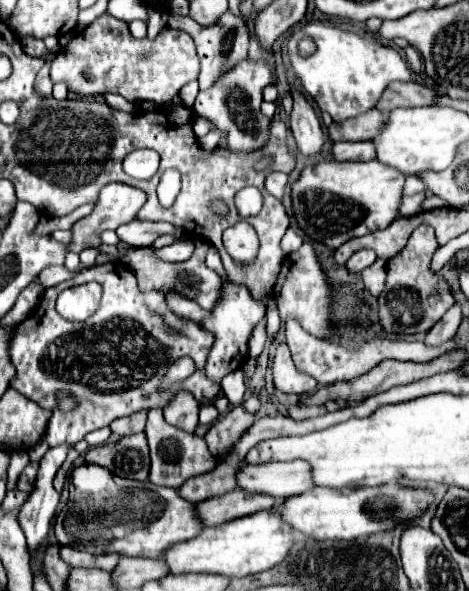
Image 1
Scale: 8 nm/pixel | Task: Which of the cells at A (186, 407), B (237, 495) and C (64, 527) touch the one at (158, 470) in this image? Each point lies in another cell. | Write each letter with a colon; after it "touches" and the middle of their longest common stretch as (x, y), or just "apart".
A: touches (176, 426)
B: apart
C: touches (161, 485)

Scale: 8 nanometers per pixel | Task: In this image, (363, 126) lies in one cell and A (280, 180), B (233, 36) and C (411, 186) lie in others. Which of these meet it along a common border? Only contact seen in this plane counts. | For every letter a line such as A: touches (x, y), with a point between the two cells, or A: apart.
A: apart
B: apart
C: apart

